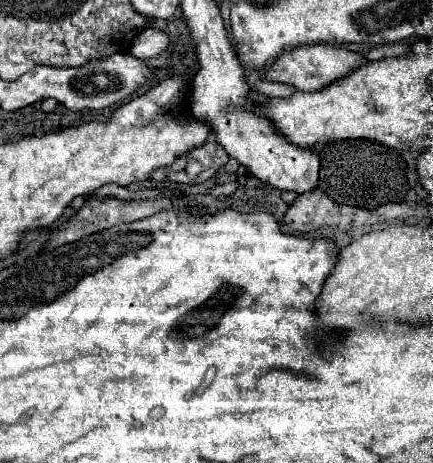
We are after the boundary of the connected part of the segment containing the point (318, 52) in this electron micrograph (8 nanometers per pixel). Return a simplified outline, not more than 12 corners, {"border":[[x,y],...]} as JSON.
{"border":[[332,45],[290,49],[264,73],[318,91],[366,61]]}

